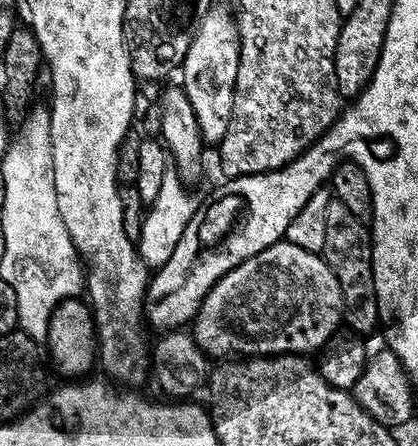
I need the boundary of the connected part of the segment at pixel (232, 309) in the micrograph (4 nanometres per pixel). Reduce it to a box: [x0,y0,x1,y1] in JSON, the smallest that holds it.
[192,238,342,358]

